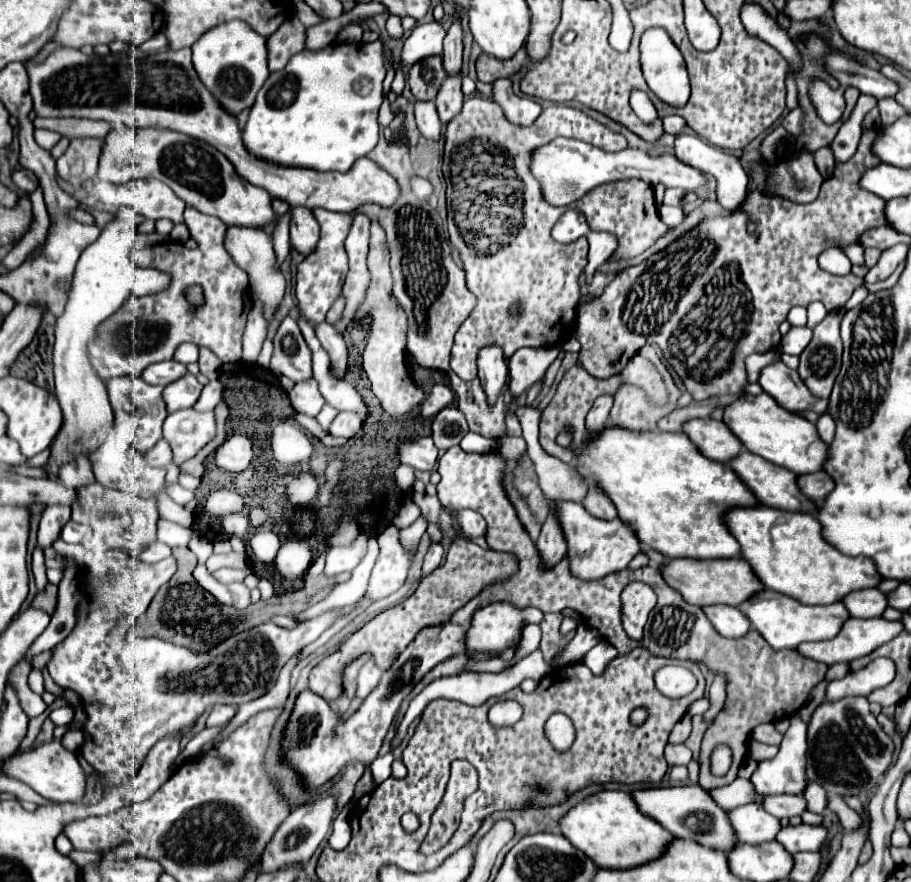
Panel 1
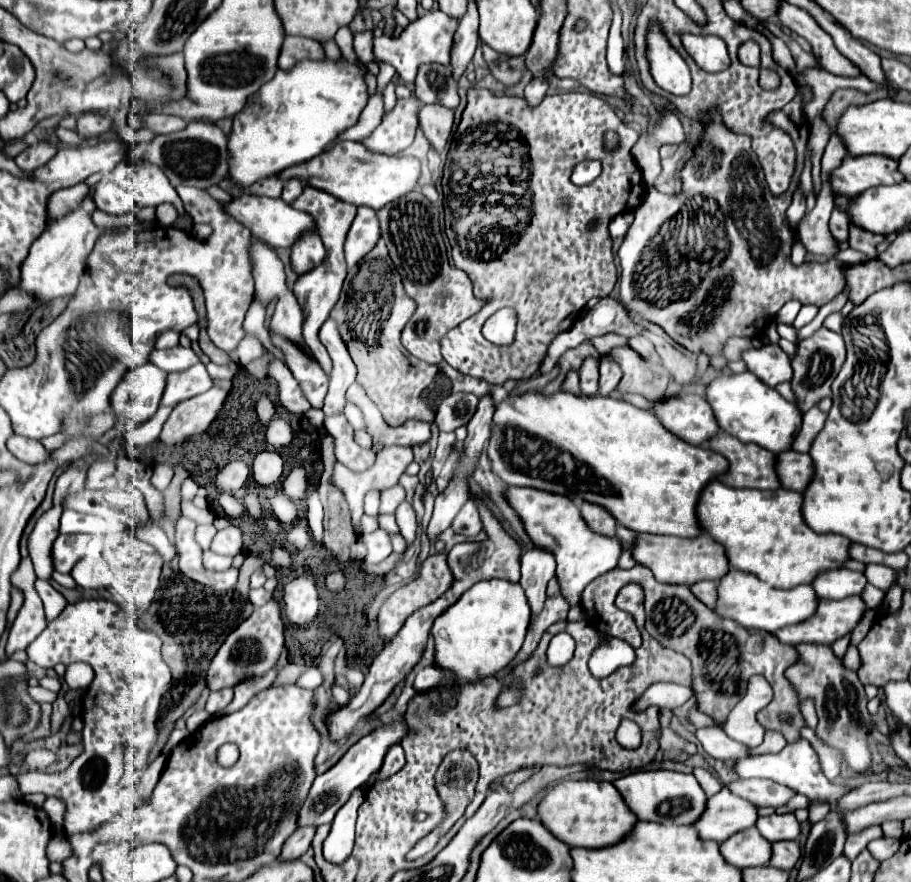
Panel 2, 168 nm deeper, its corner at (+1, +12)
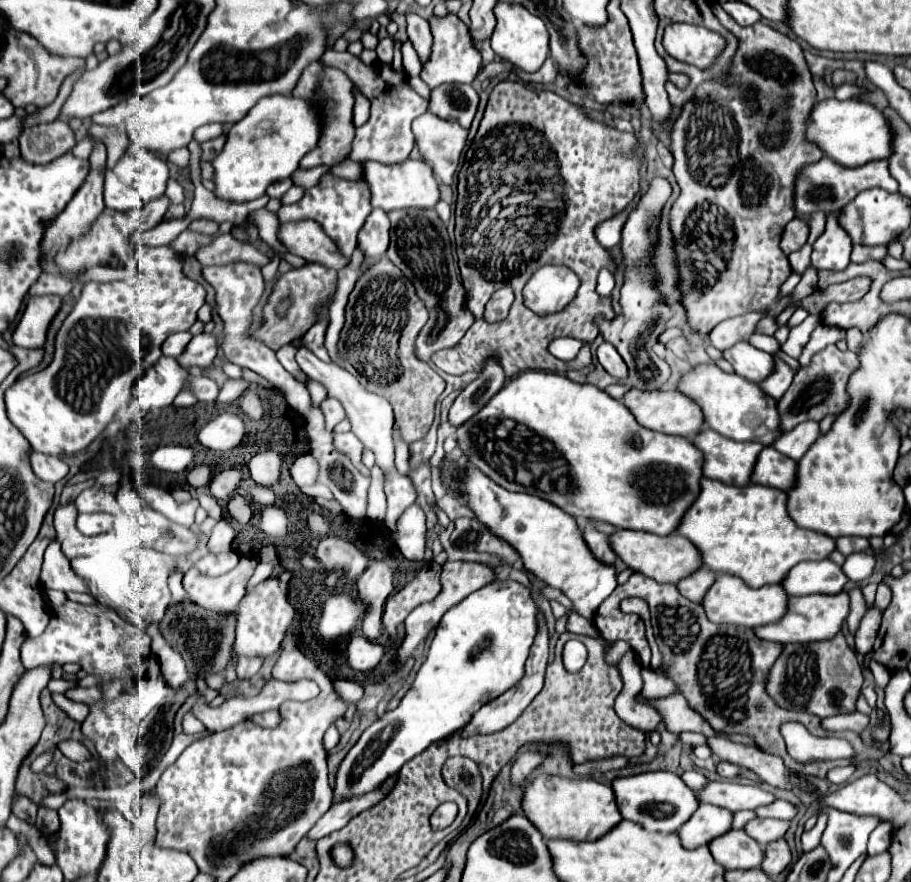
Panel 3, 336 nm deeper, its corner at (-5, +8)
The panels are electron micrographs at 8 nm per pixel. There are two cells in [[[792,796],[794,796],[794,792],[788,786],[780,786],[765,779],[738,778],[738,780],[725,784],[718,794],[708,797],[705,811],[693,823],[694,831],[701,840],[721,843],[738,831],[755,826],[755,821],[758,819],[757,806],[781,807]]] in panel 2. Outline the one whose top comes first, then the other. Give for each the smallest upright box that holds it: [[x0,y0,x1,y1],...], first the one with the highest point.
[[725,779,794,807],[693,787,757,843]]

